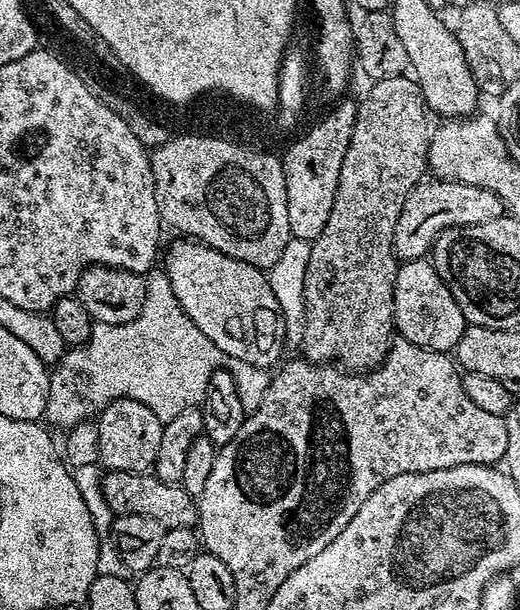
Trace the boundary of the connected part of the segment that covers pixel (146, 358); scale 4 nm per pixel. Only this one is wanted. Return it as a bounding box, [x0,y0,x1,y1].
[45,323,210,428]

